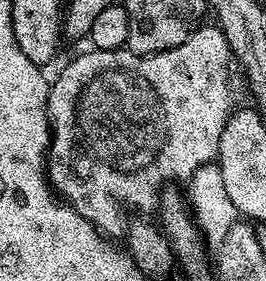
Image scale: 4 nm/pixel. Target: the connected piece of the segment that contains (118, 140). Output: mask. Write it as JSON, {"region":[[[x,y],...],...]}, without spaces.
{"region":[[[200,26],[180,46],[172,46],[172,50],[164,50],[156,54],[136,54],[129,48],[116,50],[100,50],[94,48],[90,52],[82,52],[58,77],[53,77],[50,84],[50,96],[46,99],[46,112],[50,115],[50,150],[48,153],[48,179],[51,189],[71,208],[75,208],[83,218],[92,222],[99,232],[110,238],[123,235],[128,224],[126,208],[135,208],[138,214],[150,214],[160,204],[160,193],[163,188],[173,185],[174,180],[189,181],[196,170],[206,164],[213,164],[218,158],[220,134],[224,134],[224,126],[228,122],[231,112],[235,111],[234,88],[230,85],[230,68],[232,57],[230,47],[224,38],[222,29],[217,26]]]}

